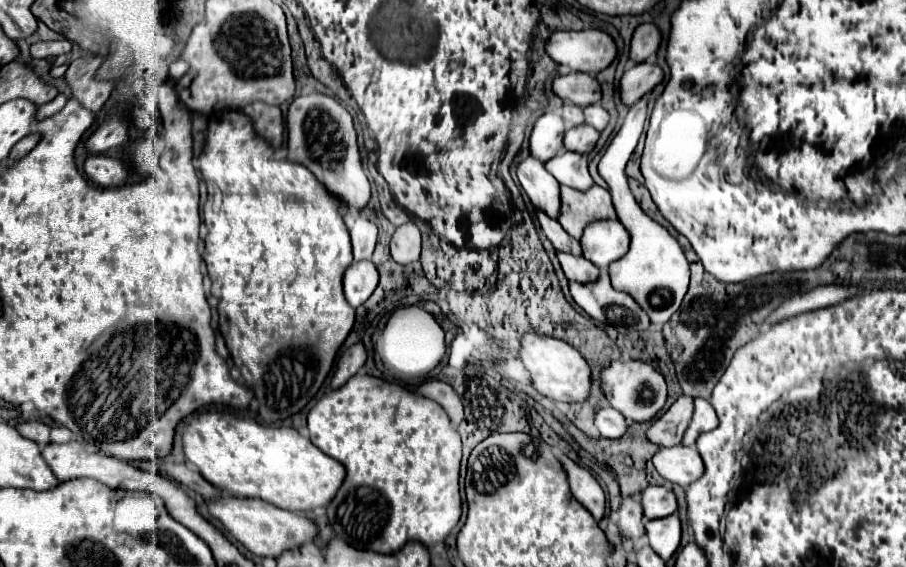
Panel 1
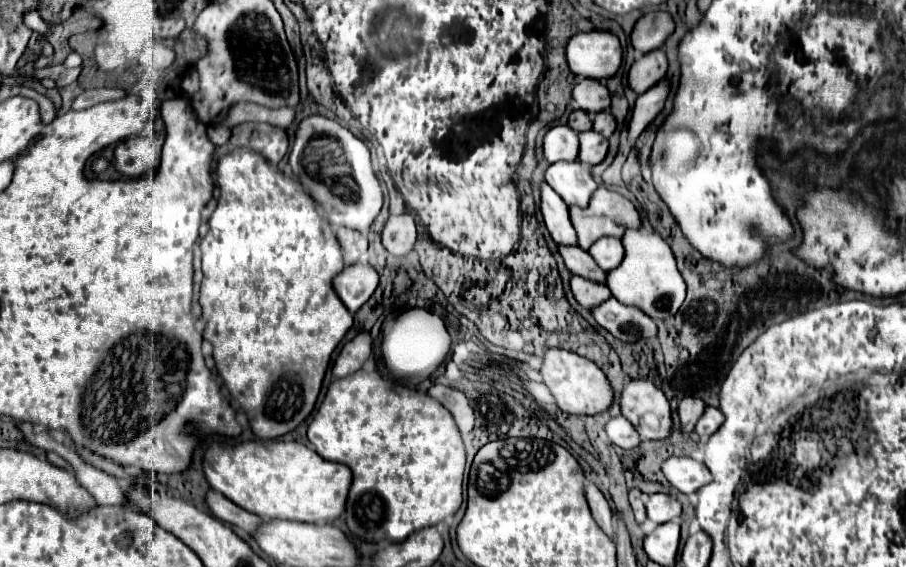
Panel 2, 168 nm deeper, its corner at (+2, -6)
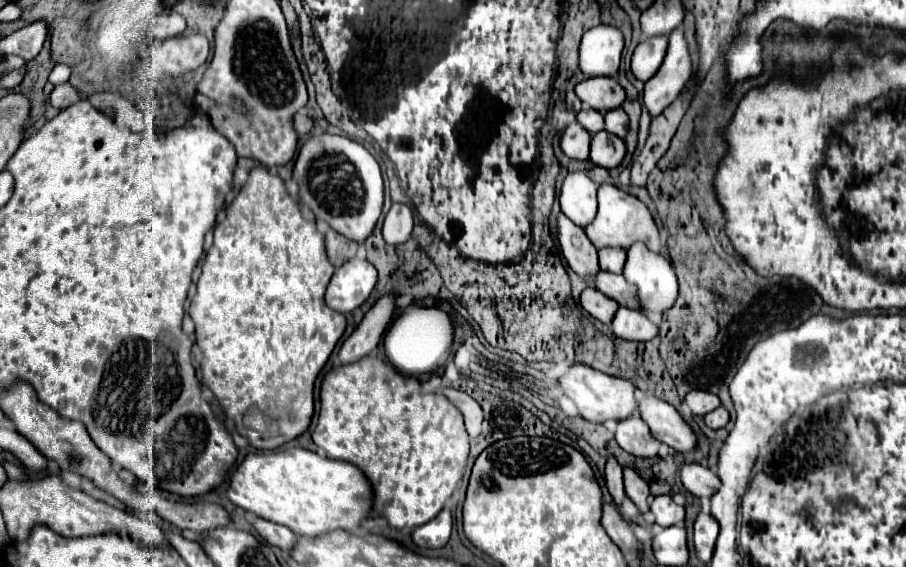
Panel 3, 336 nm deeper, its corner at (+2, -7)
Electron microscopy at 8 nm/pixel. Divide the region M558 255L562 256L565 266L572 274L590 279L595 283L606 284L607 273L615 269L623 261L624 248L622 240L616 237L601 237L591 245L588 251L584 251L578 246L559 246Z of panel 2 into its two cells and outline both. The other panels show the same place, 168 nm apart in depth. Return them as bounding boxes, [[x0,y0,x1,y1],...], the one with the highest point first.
[[588,237,624,273],[558,246,606,284]]

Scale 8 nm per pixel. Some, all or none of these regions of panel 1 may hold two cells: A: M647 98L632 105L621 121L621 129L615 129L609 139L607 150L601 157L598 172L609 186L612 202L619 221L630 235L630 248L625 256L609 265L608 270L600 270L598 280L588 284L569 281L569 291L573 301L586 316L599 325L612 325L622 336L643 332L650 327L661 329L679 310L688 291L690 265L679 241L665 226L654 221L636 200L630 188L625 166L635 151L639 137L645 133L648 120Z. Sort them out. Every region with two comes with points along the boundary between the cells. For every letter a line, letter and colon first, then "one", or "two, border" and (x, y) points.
A: two, border (608, 270), (610, 282), (616, 288), (624, 290), (634, 300), (648, 317), (652, 326)

